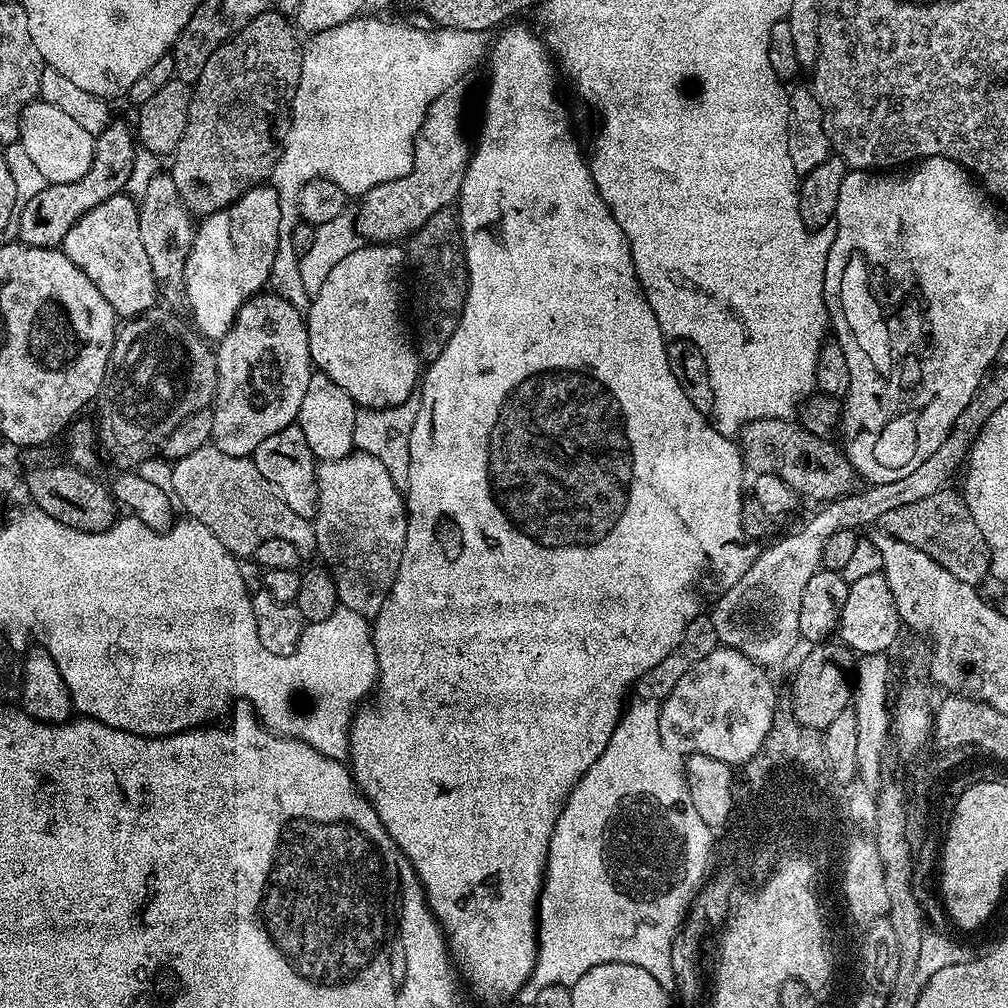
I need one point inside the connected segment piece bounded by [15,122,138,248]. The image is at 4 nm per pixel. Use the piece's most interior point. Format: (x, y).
(45, 218)

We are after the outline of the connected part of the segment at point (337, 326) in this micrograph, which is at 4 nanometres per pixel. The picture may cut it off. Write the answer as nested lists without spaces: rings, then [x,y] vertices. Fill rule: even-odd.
[[[365,243],[330,270],[306,313],[315,371],[338,382],[360,408],[404,404],[413,399],[422,376],[420,354],[400,317],[400,271],[405,268],[406,252],[399,243]]]

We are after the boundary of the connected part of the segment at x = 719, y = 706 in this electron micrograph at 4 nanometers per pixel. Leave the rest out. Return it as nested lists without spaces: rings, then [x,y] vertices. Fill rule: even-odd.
[[[717,646],[702,662],[690,666],[690,670],[670,690],[670,694],[660,706],[658,730],[662,742],[670,750],[693,756],[709,756],[722,762],[739,766],[747,765],[758,754],[762,742],[770,734],[772,724],[778,719],[776,712],[776,688],[768,677],[769,669],[763,664],[757,664],[746,654],[733,648]]]

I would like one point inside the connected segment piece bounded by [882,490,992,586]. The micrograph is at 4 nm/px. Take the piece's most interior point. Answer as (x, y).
(942, 526)

